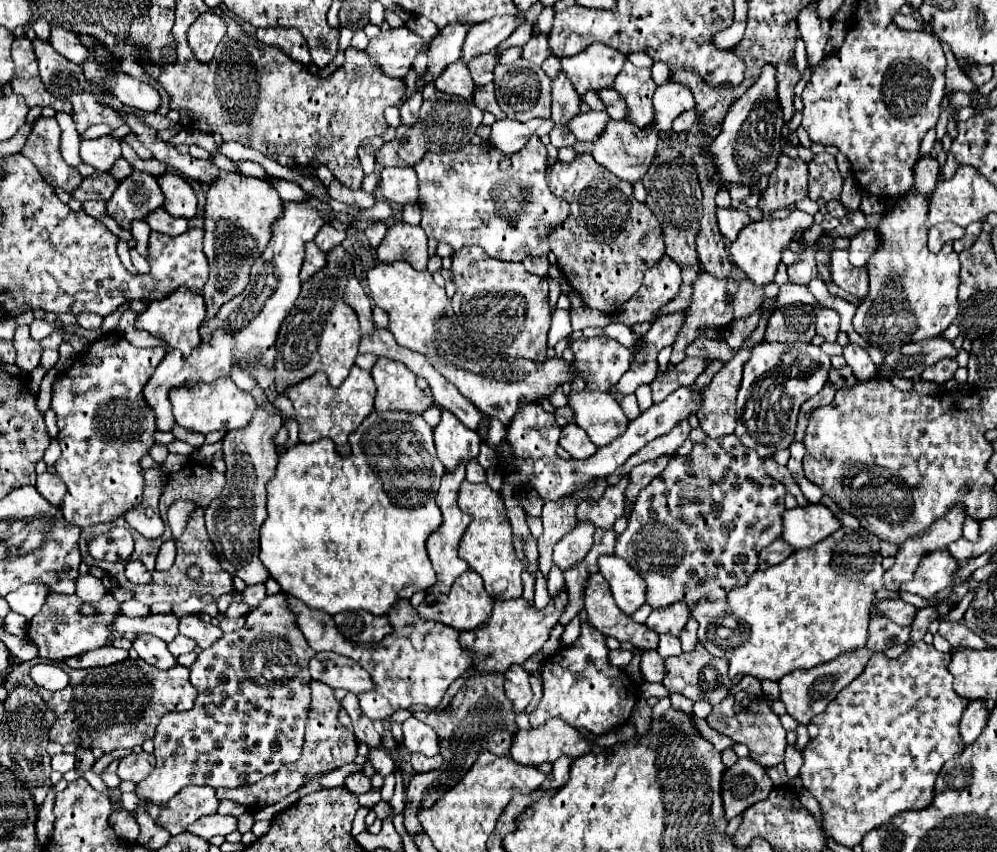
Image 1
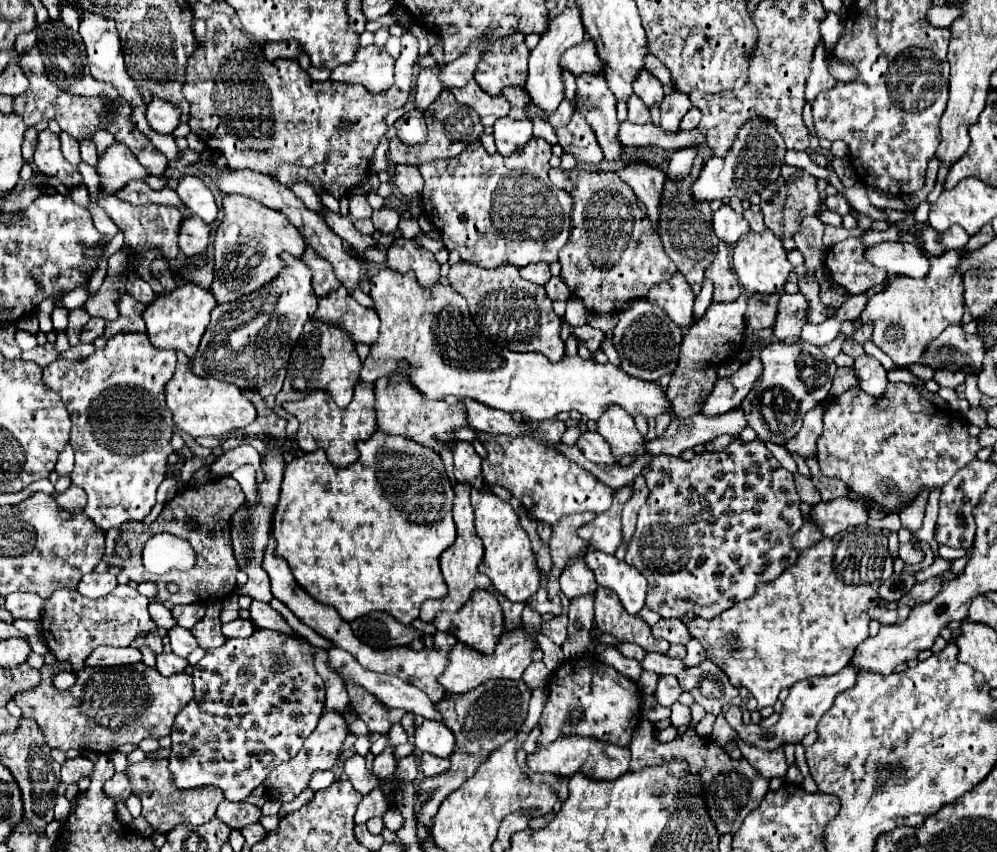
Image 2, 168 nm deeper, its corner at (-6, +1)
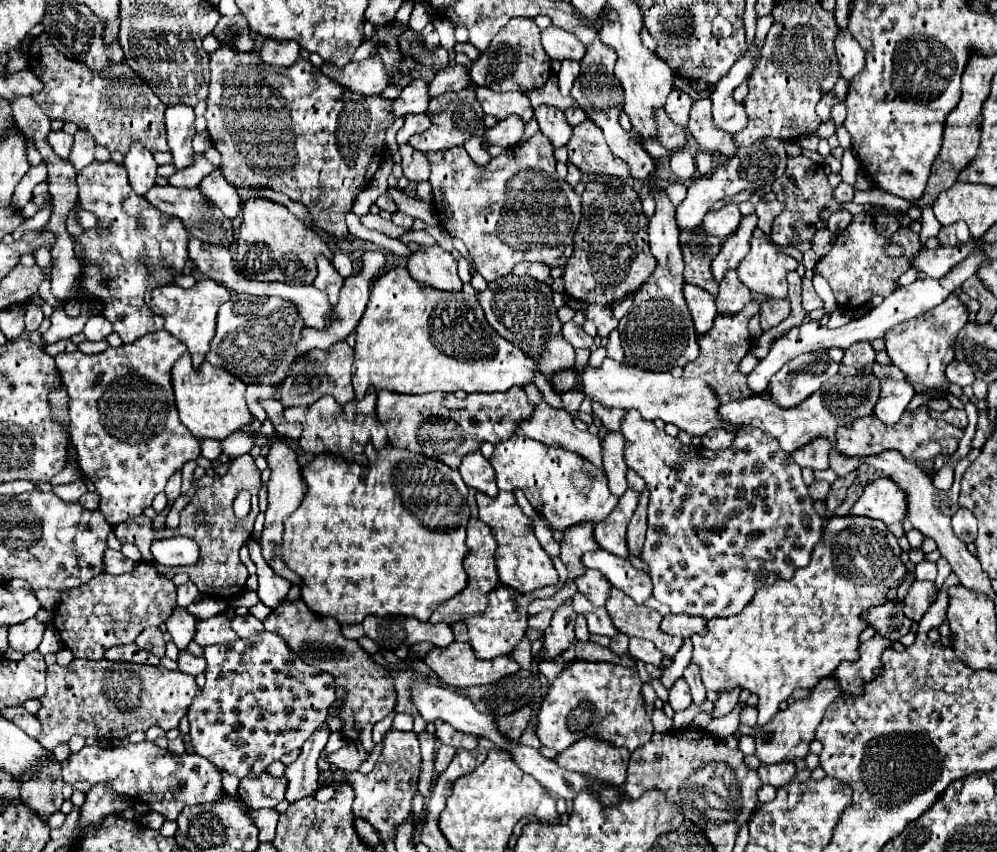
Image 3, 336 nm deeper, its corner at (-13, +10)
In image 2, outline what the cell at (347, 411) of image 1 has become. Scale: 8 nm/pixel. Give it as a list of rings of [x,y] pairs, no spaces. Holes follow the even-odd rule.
[[[358,382],[354,388],[354,398],[348,404],[348,408],[338,408],[332,400],[332,396],[326,396],[326,392],[312,392],[302,402],[286,402],[284,410],[298,418],[300,428],[296,434],[298,446],[304,452],[316,452],[322,448],[328,456],[328,460],[338,466],[350,466],[358,458],[356,444],[360,440],[368,440],[376,432],[376,410],[374,410],[374,386],[366,382]]]

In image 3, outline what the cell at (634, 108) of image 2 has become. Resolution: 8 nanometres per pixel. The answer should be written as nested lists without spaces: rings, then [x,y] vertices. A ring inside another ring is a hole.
[[[657,109],[655,111],[655,121],[657,121],[657,141],[669,149],[669,151],[675,151],[675,149],[681,149],[685,147],[687,143],[687,135],[685,135],[685,129],[681,125],[675,125],[667,113],[663,109]]]

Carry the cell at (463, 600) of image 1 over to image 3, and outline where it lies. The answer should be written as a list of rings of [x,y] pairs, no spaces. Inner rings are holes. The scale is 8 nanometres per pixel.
[[[491,591],[487,595],[487,599],[489,599],[489,603],[487,603],[485,613],[469,615],[463,621],[467,625],[467,631],[469,631],[469,643],[479,659],[493,659],[499,655],[507,655],[517,647],[517,643],[521,641],[521,637],[527,631],[527,607],[531,603],[531,595],[523,595],[519,591],[517,591],[517,599],[513,597],[505,603],[501,603],[497,599],[495,591]]]

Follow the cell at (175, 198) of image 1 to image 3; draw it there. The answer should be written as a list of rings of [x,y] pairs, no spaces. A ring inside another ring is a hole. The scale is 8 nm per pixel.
[[[221,171],[207,175],[199,183],[199,191],[205,195],[209,205],[223,211],[225,217],[233,219],[239,215],[239,203],[241,203],[239,195],[237,195],[235,187],[221,175]]]

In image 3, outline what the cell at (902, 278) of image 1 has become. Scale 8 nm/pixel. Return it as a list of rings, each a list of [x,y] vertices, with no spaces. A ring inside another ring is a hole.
[[[953,293],[941,305],[937,305],[937,309],[899,323],[885,333],[887,355],[891,357],[893,365],[897,365],[909,377],[909,383],[915,387],[915,393],[923,393],[927,389],[947,391],[949,381],[945,379],[945,367],[953,361],[953,343],[957,331],[967,323],[967,317],[967,305]]]

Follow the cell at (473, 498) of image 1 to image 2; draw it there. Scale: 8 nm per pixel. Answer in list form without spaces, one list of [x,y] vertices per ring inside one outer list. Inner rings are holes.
[[[472,488],[472,508],[476,514],[476,532],[486,548],[484,560],[478,566],[480,572],[486,574],[492,580],[494,588],[510,602],[528,602],[528,598],[540,588],[540,572],[536,566],[534,552],[530,548],[528,534],[520,526],[516,512],[512,510],[510,502],[500,500],[488,490],[480,492],[476,488]]]

